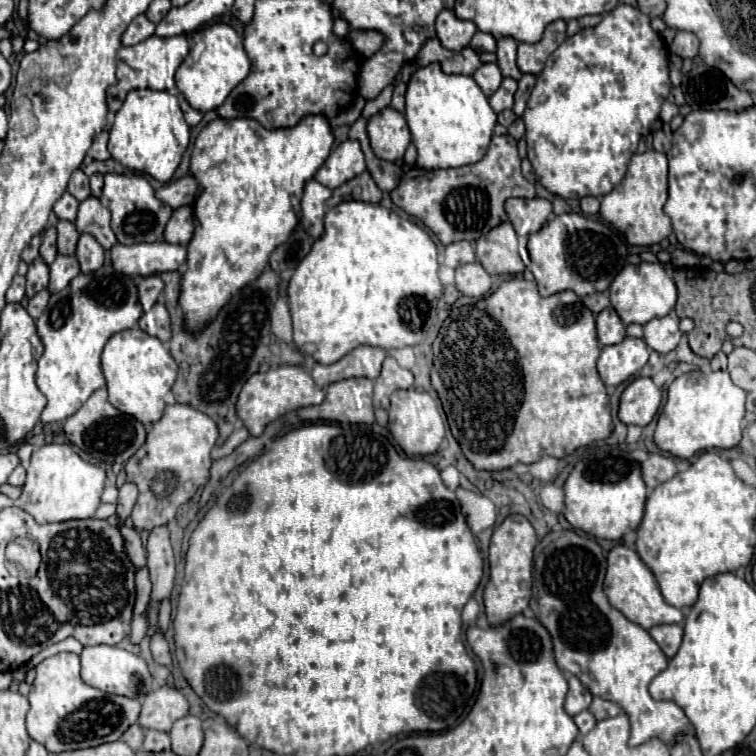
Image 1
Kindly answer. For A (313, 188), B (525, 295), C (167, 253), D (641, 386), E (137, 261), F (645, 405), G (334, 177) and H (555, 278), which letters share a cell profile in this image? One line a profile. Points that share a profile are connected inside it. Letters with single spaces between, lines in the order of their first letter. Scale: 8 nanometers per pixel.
A
B
C E
D F
G
H

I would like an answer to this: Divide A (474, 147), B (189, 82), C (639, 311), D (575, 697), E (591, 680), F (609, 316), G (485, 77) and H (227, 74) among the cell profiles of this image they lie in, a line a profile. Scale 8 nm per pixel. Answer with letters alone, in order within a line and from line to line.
A
B H
C
D
E
F
G

